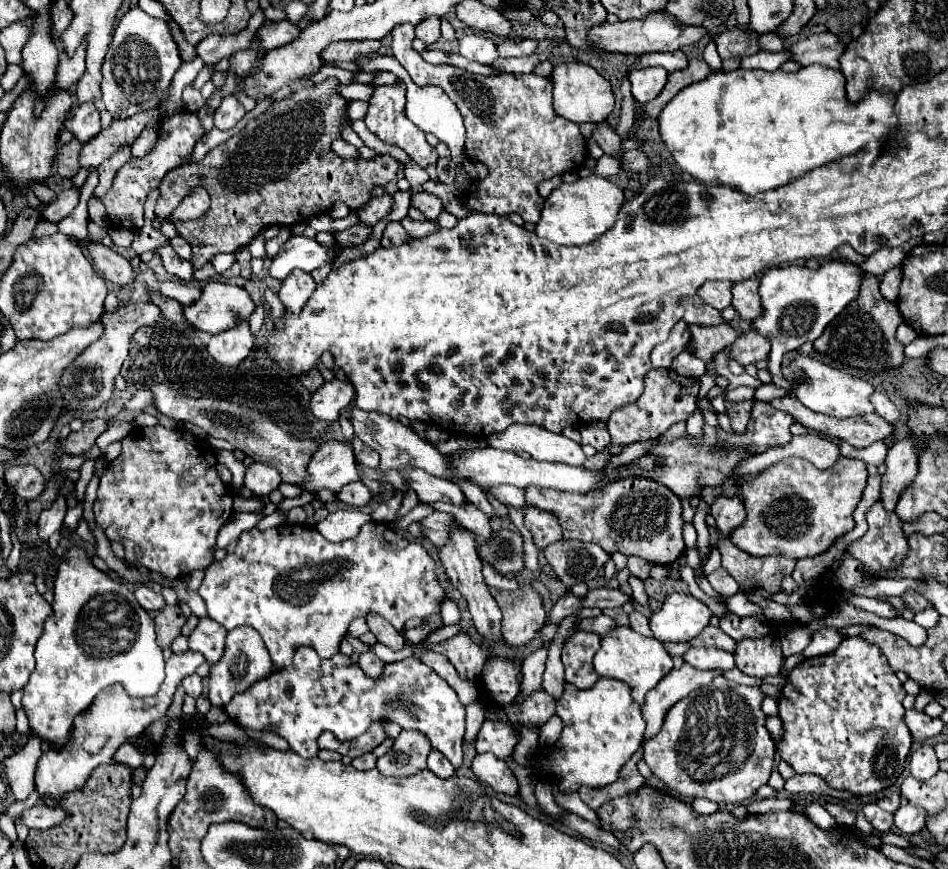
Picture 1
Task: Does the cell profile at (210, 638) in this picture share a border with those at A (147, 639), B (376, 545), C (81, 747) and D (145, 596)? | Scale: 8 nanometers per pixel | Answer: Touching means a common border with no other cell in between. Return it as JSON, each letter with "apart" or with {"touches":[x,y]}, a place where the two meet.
{"A":"apart","B":{"touches":[217,622]},"C":{"touches":[198,652]},"D":"apart"}

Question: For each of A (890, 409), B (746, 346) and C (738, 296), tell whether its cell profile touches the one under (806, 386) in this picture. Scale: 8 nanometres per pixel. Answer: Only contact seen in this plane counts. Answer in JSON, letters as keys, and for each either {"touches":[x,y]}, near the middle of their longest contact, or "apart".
{"A":{"touches":[871,402]},"B":"apart","C":"apart"}

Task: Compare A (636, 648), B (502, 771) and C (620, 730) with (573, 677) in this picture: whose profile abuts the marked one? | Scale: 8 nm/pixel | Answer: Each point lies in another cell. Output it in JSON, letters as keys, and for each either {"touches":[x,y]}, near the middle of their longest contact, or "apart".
{"A":{"touches":[593,659]},"B":"apart","C":{"touches":[582,688]}}

